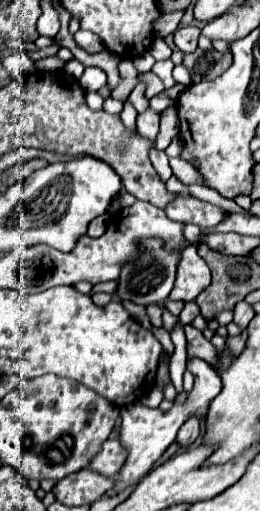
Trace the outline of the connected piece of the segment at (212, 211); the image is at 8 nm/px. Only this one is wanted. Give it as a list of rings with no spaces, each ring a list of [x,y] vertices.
[[[178,197],[170,201],[170,205],[164,211],[170,219],[182,223],[194,223],[200,229],[216,227],[224,219],[224,209],[194,197]]]

